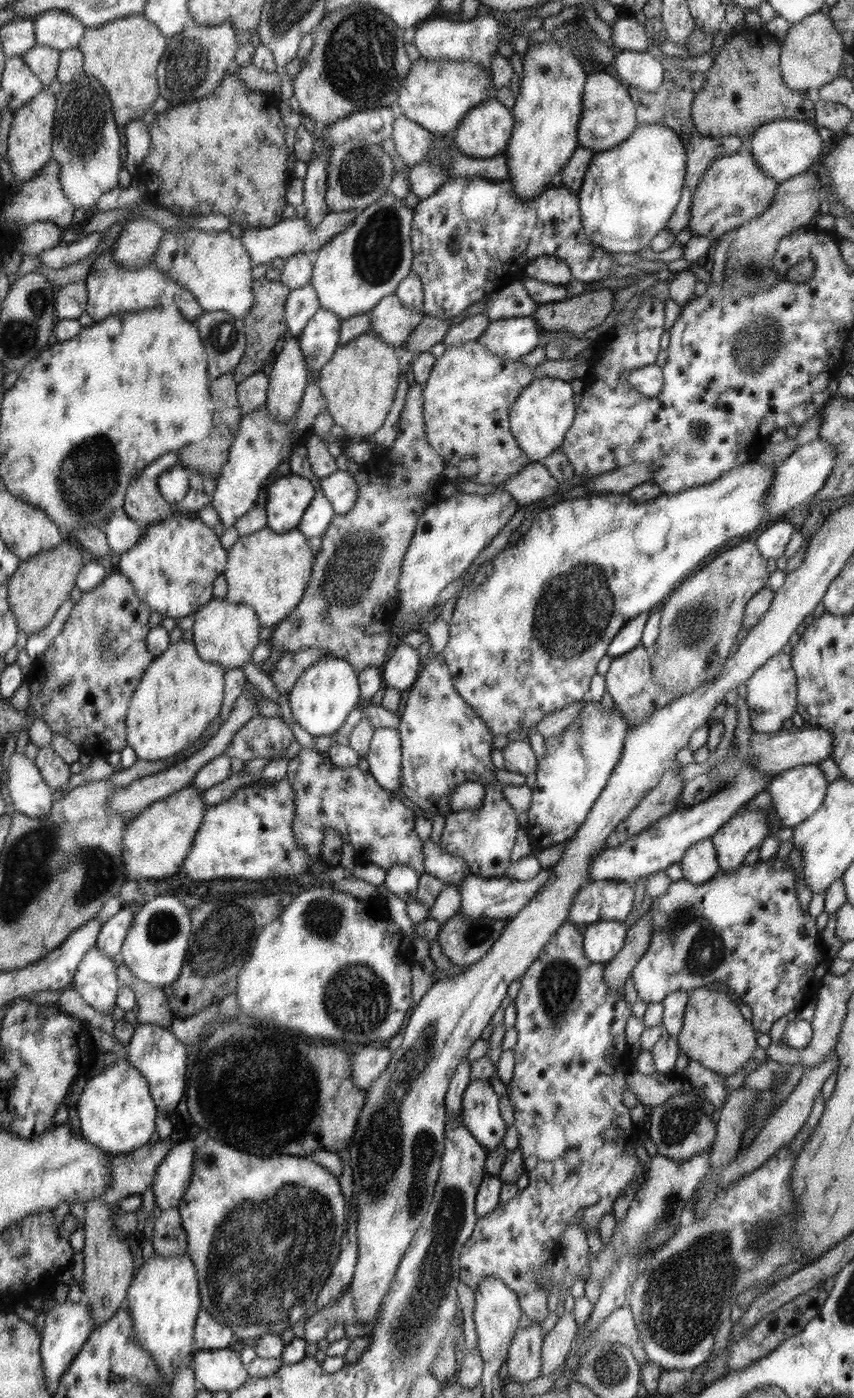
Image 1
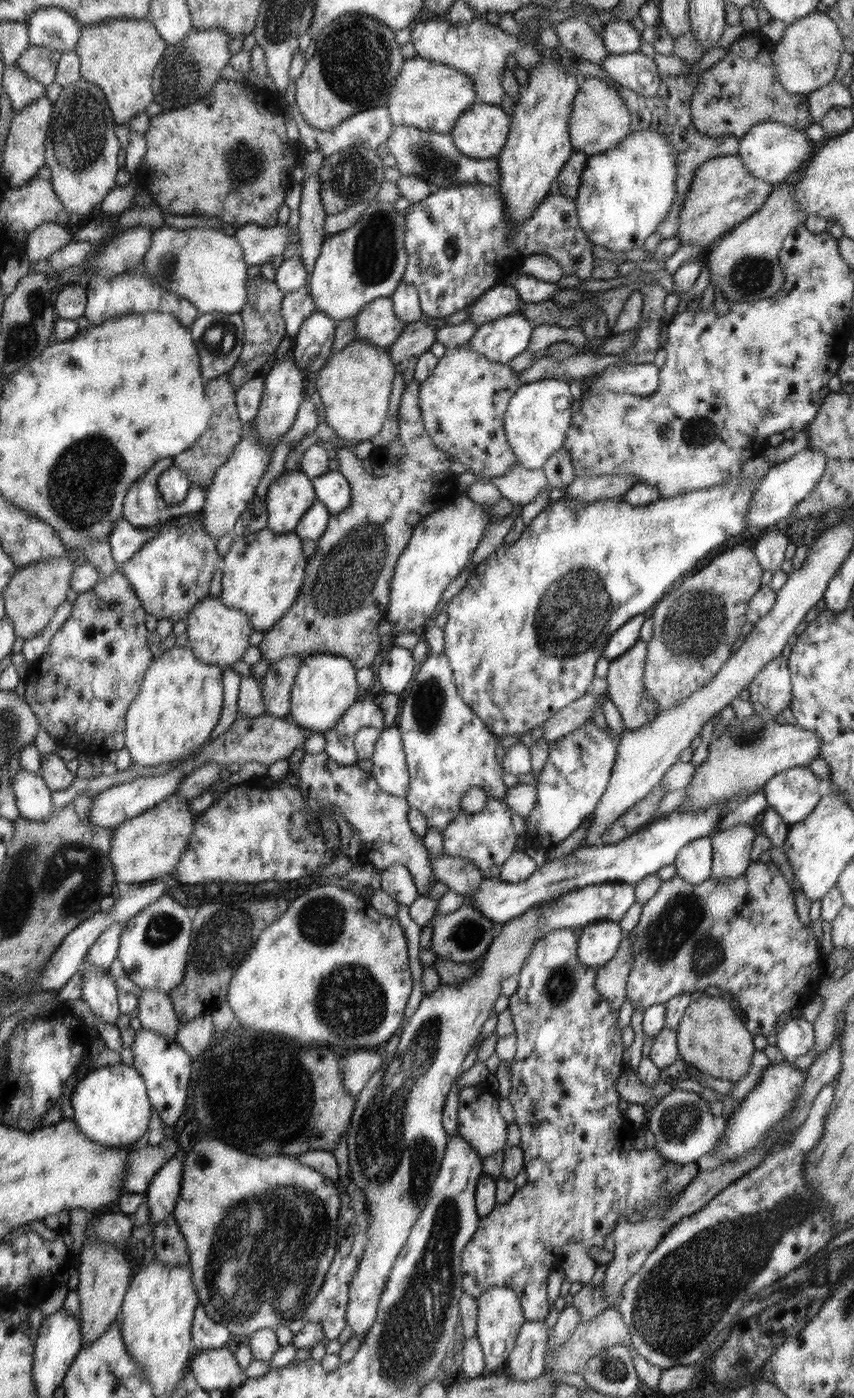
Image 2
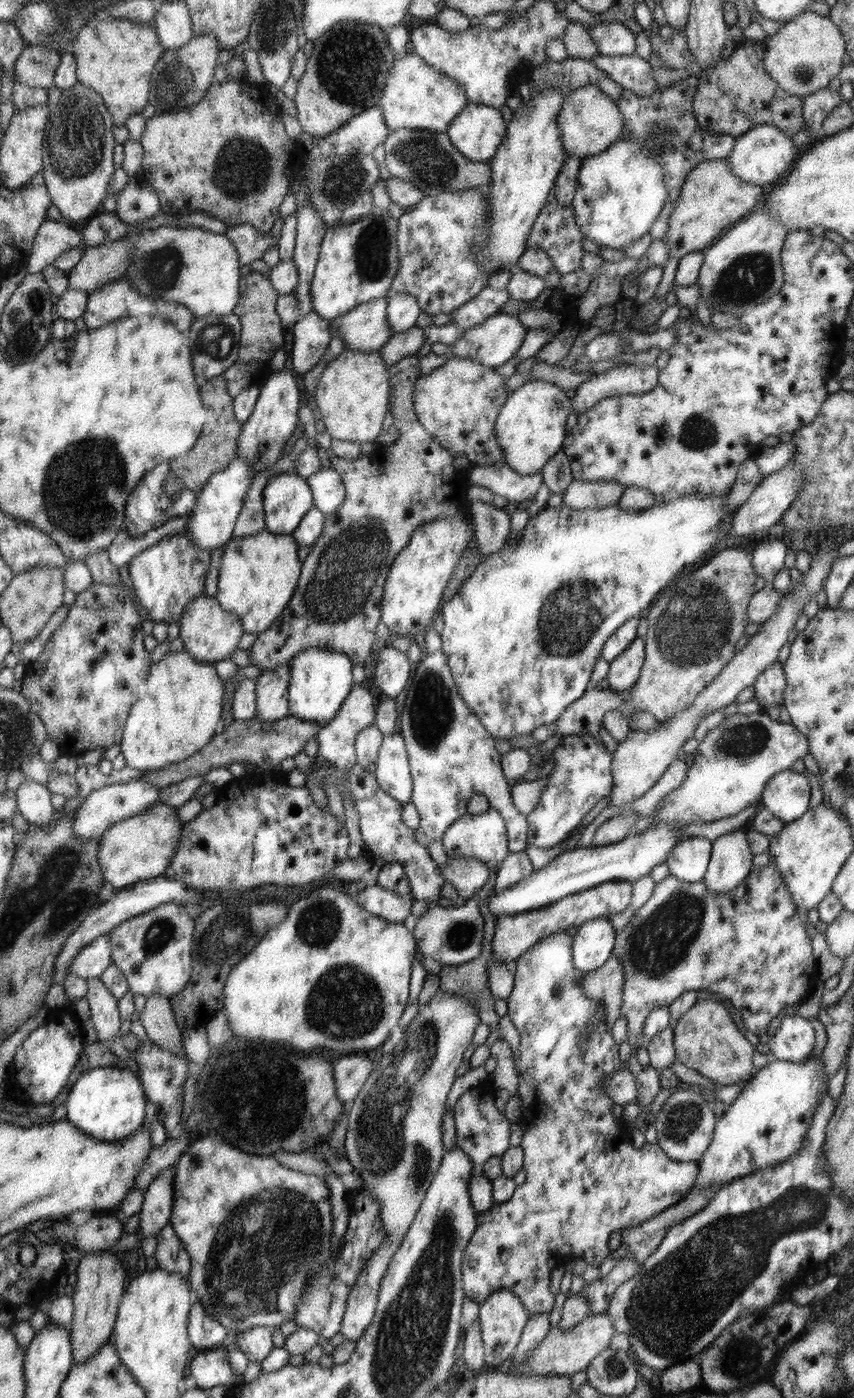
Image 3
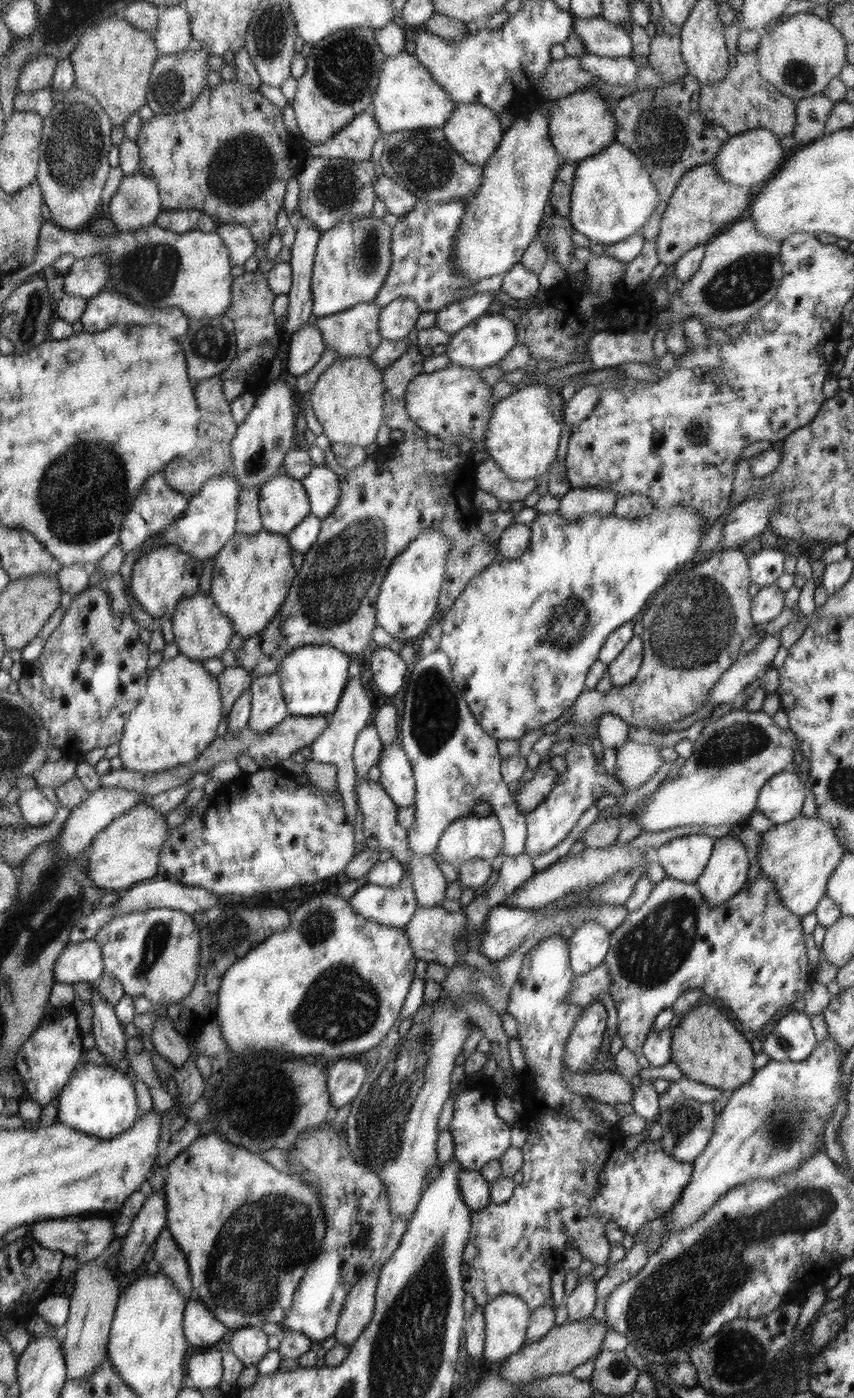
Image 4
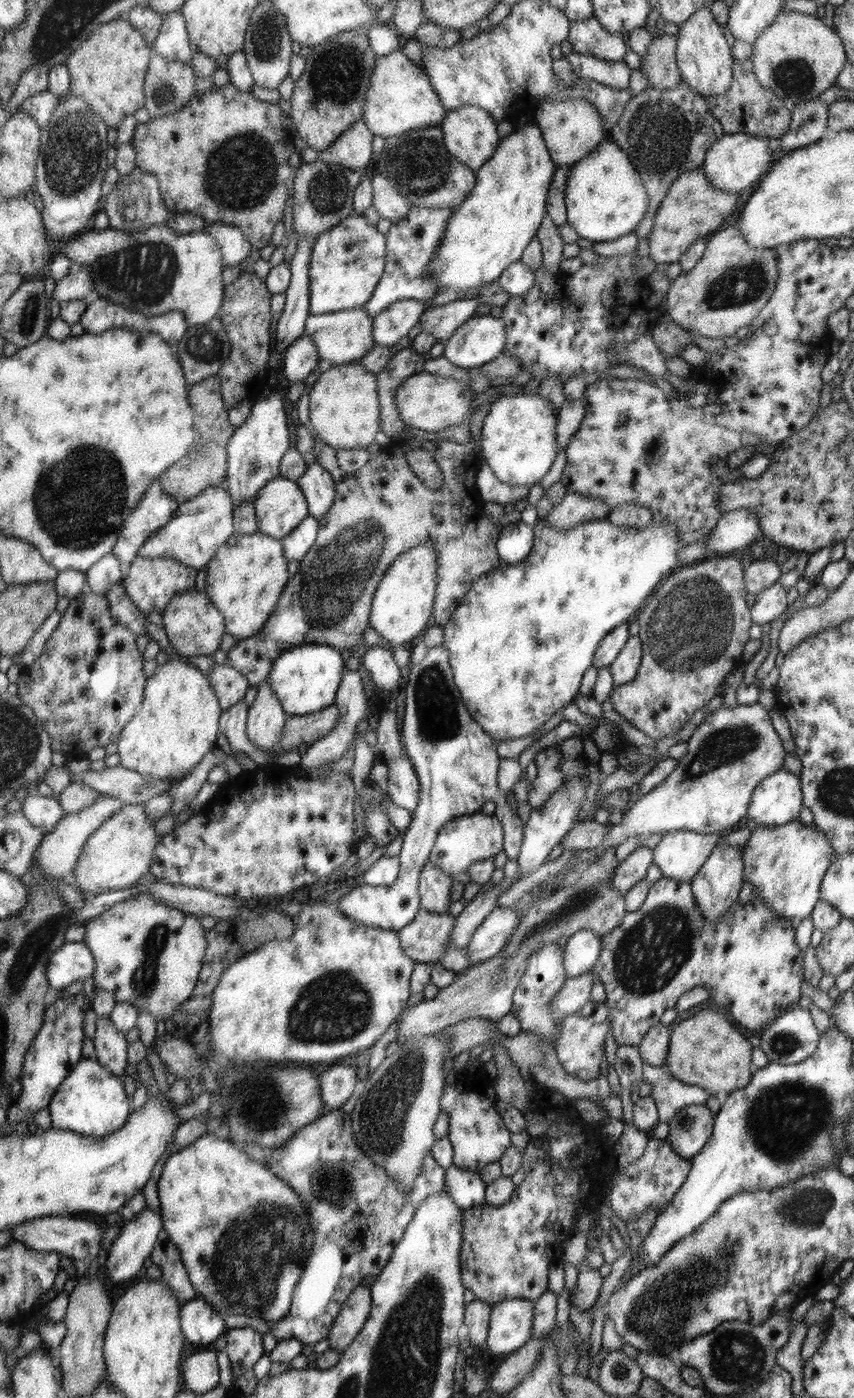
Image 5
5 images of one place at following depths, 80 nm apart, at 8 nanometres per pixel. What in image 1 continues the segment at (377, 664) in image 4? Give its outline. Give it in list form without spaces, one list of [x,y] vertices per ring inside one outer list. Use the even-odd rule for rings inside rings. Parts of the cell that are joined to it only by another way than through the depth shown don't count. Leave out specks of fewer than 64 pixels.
[[[410,644],[399,645],[380,666],[383,684],[404,691],[413,686],[421,668],[417,649]]]

